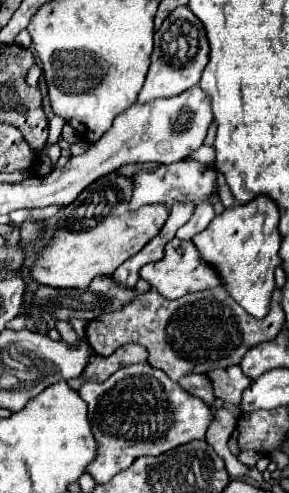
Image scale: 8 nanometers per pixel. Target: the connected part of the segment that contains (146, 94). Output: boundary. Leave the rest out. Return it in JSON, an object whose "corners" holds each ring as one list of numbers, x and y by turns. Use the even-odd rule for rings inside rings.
{"corners":[[168,19,154,37,152,65,146,75,146,83,138,95,138,103,148,103,152,99,180,95,182,91,194,87,200,81,200,75,208,63,208,41,204,37,204,31,200,35,200,49,188,63,176,67,172,61,166,61,160,45,162,45,162,33,170,25,172,25,172,21]]}

